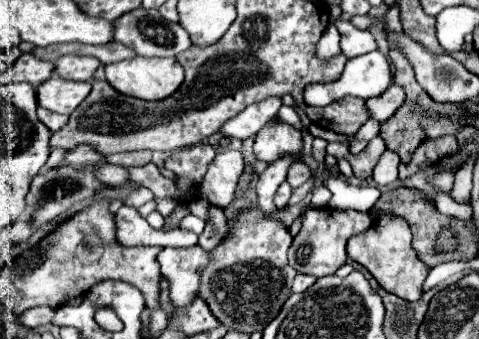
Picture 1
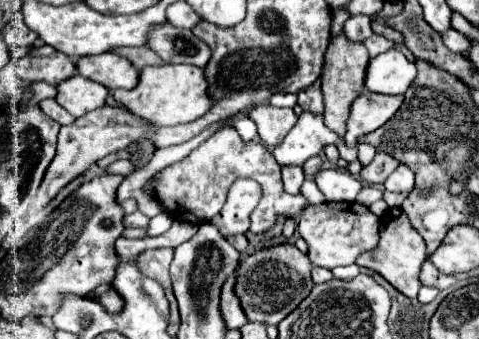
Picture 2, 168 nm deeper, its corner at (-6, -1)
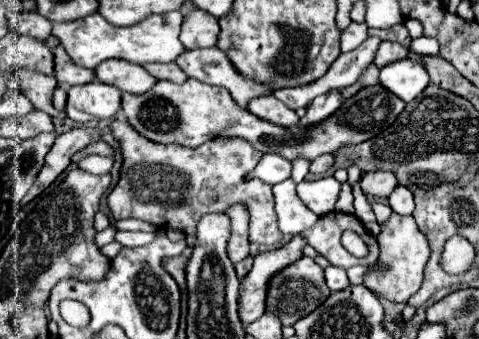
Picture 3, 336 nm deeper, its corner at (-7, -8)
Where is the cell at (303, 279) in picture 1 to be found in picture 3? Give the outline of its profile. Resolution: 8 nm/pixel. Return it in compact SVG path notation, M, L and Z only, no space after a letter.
M335 266L325 268L325 282L331 288L331 292L337 292L337 290L343 290L343 288L349 286L345 270L343 268L335 268Z

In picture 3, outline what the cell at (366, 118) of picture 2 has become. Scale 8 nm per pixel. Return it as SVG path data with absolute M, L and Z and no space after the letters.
M187 78L183 84L173 84L167 80L159 80L155 88L151 88L145 94L123 94L121 108L127 116L127 122L145 138L159 142L159 144L181 144L189 148L197 148L203 142L227 134L227 136L241 136L253 144L259 152L267 154L279 154L287 160L293 160L297 156L303 158L317 158L327 152L335 152L339 146L359 144L365 140L371 140L379 132L383 132L405 108L405 102L399 100L395 94L387 92L385 88L369 86L345 100L345 104L329 118L325 124L303 128L295 126L291 130L285 130L281 126L269 124L257 116L253 116L249 110L241 110L235 106L231 94L225 88L217 88L211 84L203 84L195 78Z

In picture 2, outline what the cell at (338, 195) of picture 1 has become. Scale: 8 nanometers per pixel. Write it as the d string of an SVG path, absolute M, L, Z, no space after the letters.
M326 169L314 177L314 183L324 193L326 201L356 201L362 183L346 169Z

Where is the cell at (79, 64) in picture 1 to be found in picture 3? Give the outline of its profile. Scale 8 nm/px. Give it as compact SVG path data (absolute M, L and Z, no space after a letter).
M105 60L95 68L95 78L131 94L143 94L157 82L143 66L127 60Z

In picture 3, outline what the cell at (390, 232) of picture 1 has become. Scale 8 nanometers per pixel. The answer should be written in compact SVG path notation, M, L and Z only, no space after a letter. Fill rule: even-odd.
M395 212L385 224L381 224L377 242L381 250L379 264L387 264L387 268L383 268L383 272L367 272L363 284L371 288L375 294L385 296L387 300L405 304L419 290L423 282L423 268L425 268L425 262L429 260L429 244L425 236L419 232L413 216L401 216ZM391 284L393 284L393 298L391 298Z

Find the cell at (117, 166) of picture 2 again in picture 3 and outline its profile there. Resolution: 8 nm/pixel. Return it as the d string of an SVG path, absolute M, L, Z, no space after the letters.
M89 156L79 162L81 170L87 170L91 174L109 174L113 168L113 158L103 158L103 156Z

